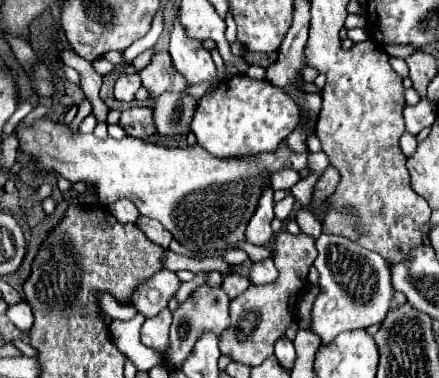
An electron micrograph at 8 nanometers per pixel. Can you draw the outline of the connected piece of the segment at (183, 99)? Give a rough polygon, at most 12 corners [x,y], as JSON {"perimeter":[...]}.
{"perimeter":[[168,52],[140,70],[160,138],[188,136],[198,100]]}

